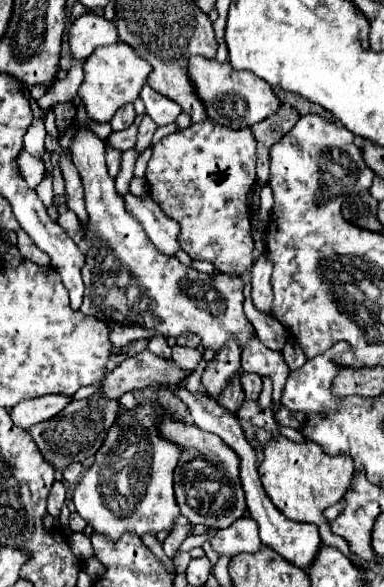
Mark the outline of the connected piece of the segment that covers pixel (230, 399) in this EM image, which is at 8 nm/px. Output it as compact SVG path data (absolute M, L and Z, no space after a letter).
M231 380L231 384L229 384L229 386L227 386L227 390L219 396L219 400L217 400L217 402L219 402L225 410L229 410L233 416L237 416L237 410L239 410L239 408L241 408L241 404L245 402L239 380Z

